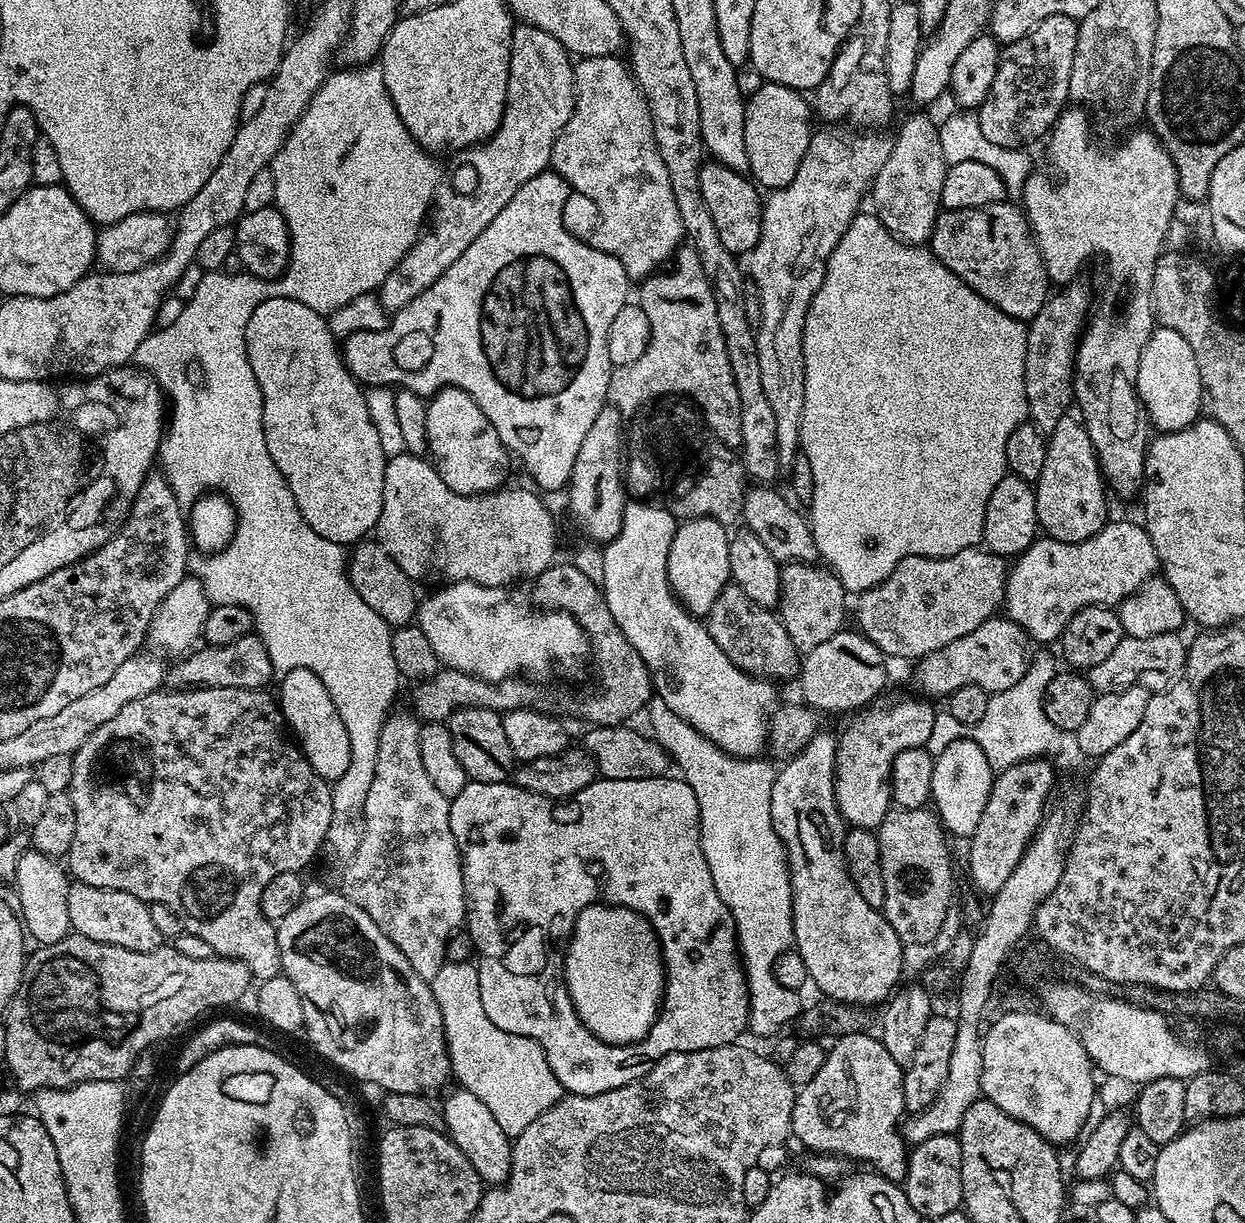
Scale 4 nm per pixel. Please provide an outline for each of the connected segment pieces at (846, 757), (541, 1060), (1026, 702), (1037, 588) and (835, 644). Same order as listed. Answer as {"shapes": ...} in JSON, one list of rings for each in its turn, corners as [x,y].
{"shapes":[[[[919,699],[865,707],[851,717],[852,725],[844,733],[839,733],[836,745],[836,805],[851,827],[879,829],[884,815],[894,804],[892,767],[895,759],[903,751],[925,747],[930,734],[936,732],[938,717],[935,710],[928,705],[931,703],[927,699]]],[[[446,962],[430,983],[434,998],[442,1010],[455,1083],[474,1094],[474,1098],[482,1098],[504,1132],[515,1134],[526,1130],[538,1114],[550,1110],[550,1106],[557,1104],[565,1095],[558,1078],[554,1078],[554,1070],[550,1070],[550,1062],[546,1062],[542,1046],[538,1046],[538,1042],[529,1036],[510,1034],[486,1018],[475,963]]],[[[1040,650],[1028,662],[1026,674],[1010,686],[1010,690],[993,692],[988,697],[986,714],[982,722],[974,725],[974,739],[985,751],[990,766],[995,770],[1003,770],[1021,764],[1023,760],[1051,757],[1051,752],[1060,748],[1062,733],[1050,722],[1044,709],[1046,686],[1056,677],[1058,665],[1048,650]]],[[[1115,520],[1105,524],[1098,534],[1077,544],[1037,538],[1025,552],[1015,557],[1004,587],[1002,608],[1008,619],[1022,626],[1035,643],[1037,640],[1040,646],[1048,646],[1051,640],[1059,641],[1067,624],[1079,611],[1092,605],[1116,606],[1157,575],[1161,563],[1147,528],[1137,521],[1135,524],[1132,520]]],[[[842,630],[834,634],[834,638],[826,638],[826,642],[814,646],[814,650],[803,653],[802,656],[798,685],[800,684],[800,692],[804,695],[801,696],[803,703],[824,714],[827,712],[852,714],[871,705],[888,680],[884,652],[878,650],[878,646],[874,646],[874,642],[870,642],[863,632],[848,631]]]]}

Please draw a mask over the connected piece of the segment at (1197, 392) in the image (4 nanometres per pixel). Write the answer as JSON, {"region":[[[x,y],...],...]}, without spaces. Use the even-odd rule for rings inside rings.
{"region":[[[1157,327],[1153,331],[1138,364],[1136,392],[1157,433],[1177,432],[1201,419],[1200,400],[1202,404],[1206,396],[1204,383],[1198,374],[1198,362],[1194,362],[1194,350],[1190,350],[1190,342],[1178,330]]]}

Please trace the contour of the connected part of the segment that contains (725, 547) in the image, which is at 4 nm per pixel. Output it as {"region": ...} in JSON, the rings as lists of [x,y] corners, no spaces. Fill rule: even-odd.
{"region":[[[713,516],[685,520],[677,527],[670,542],[666,570],[672,593],[697,618],[707,617],[714,598],[730,583],[730,532]]]}

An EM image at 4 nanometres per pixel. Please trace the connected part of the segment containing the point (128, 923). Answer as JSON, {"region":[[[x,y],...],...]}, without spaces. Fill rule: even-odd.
{"region":[[[72,882],[68,886],[66,910],[70,910],[71,931],[94,942],[106,942],[110,946],[122,946],[126,950],[139,952],[149,952],[165,943],[164,936],[158,934],[150,919],[149,905],[134,894]]]}

